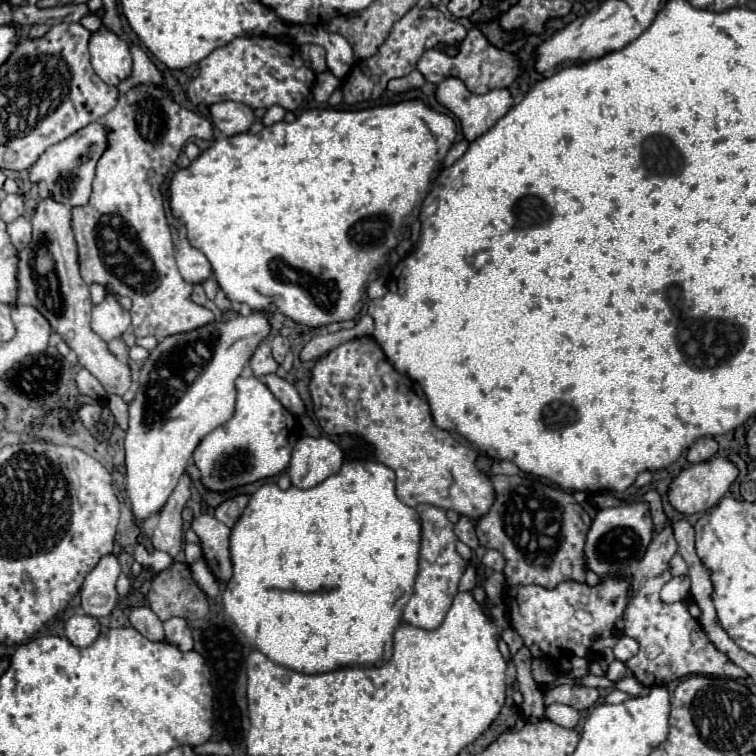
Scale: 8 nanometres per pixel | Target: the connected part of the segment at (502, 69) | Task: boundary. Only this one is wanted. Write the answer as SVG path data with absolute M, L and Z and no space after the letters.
M476 27L468 29L466 37L462 39L462 43L456 45L456 49L458 53L454 57L446 53L446 47L442 43L428 49L418 61L418 71L424 75L426 81L434 85L442 83L448 77L458 77L466 85L466 89L472 93L488 93L492 89L510 87L524 73L520 57L516 53L508 53L506 49L498 49L490 45L488 39L482 35L482 31Z

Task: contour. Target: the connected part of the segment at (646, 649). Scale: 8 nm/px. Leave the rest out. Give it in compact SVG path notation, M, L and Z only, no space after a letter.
M668 521L662 531L654 533L646 555L642 557L638 571L632 577L632 599L622 617L622 625L626 629L626 635L634 637L640 643L640 651L630 661L626 661L628 669L646 687L668 685L686 675L720 675L732 679L746 677L746 671L742 667L732 663L710 643L702 625L688 613L684 603L666 605L660 601L662 585L672 579L668 561L676 553L676 549L678 545L672 533L672 523Z

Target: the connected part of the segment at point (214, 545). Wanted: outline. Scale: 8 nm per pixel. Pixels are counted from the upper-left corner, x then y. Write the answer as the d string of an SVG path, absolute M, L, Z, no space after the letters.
M200 515L192 521L192 531L200 537L204 559L210 565L212 573L220 581L228 581L232 577L232 561L230 561L230 529L222 525L212 515Z

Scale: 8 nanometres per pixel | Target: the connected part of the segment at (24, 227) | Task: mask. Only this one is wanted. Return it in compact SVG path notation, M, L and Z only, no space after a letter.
M20 215L12 223L8 223L8 235L10 235L12 245L16 249L22 249L22 245L26 245L26 241L30 241L30 221Z

